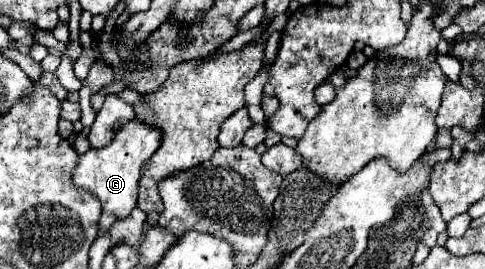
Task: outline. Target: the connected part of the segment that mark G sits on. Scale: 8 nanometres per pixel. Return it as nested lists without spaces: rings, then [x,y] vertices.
[[[133,119],[113,137],[111,145],[103,149],[89,149],[87,153],[79,155],[79,163],[73,169],[71,181],[75,187],[95,195],[101,201],[103,211],[113,213],[117,219],[125,219],[137,207],[137,183],[141,175],[141,165],[149,161],[149,157],[159,149],[159,145],[159,131]]]

